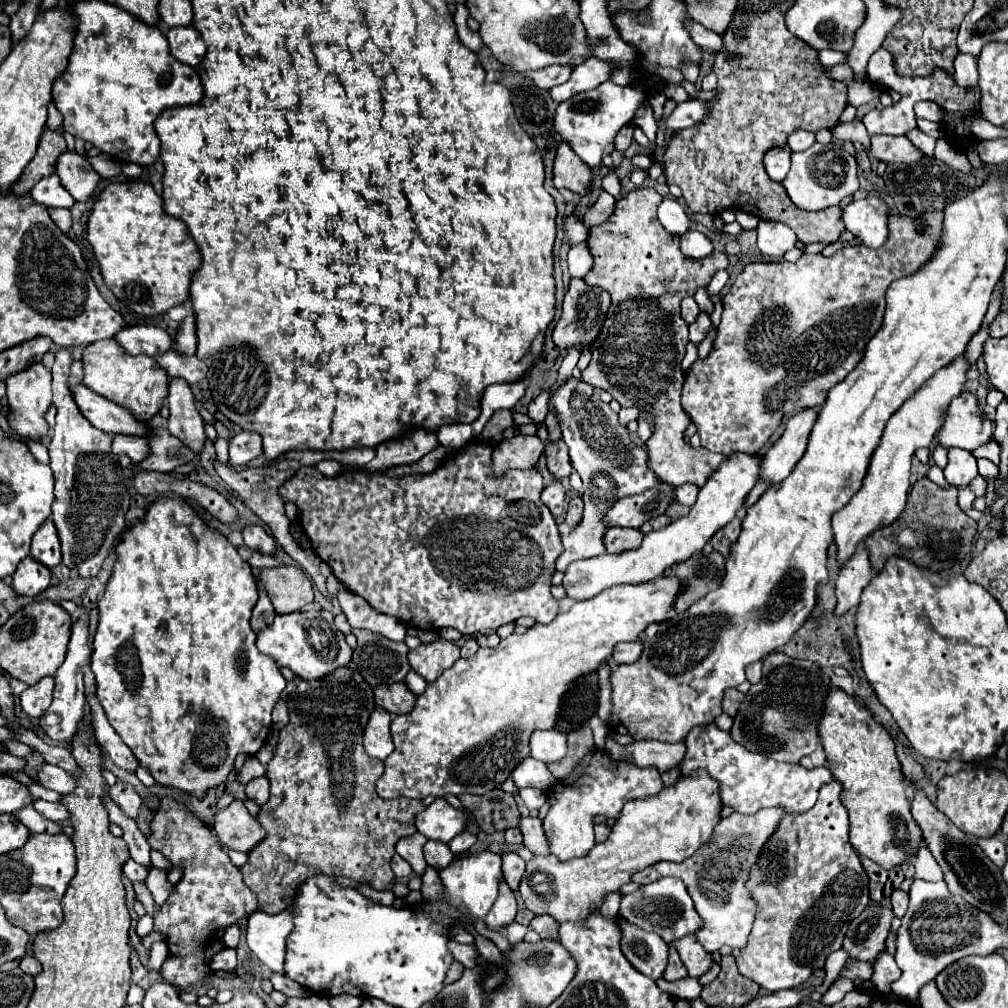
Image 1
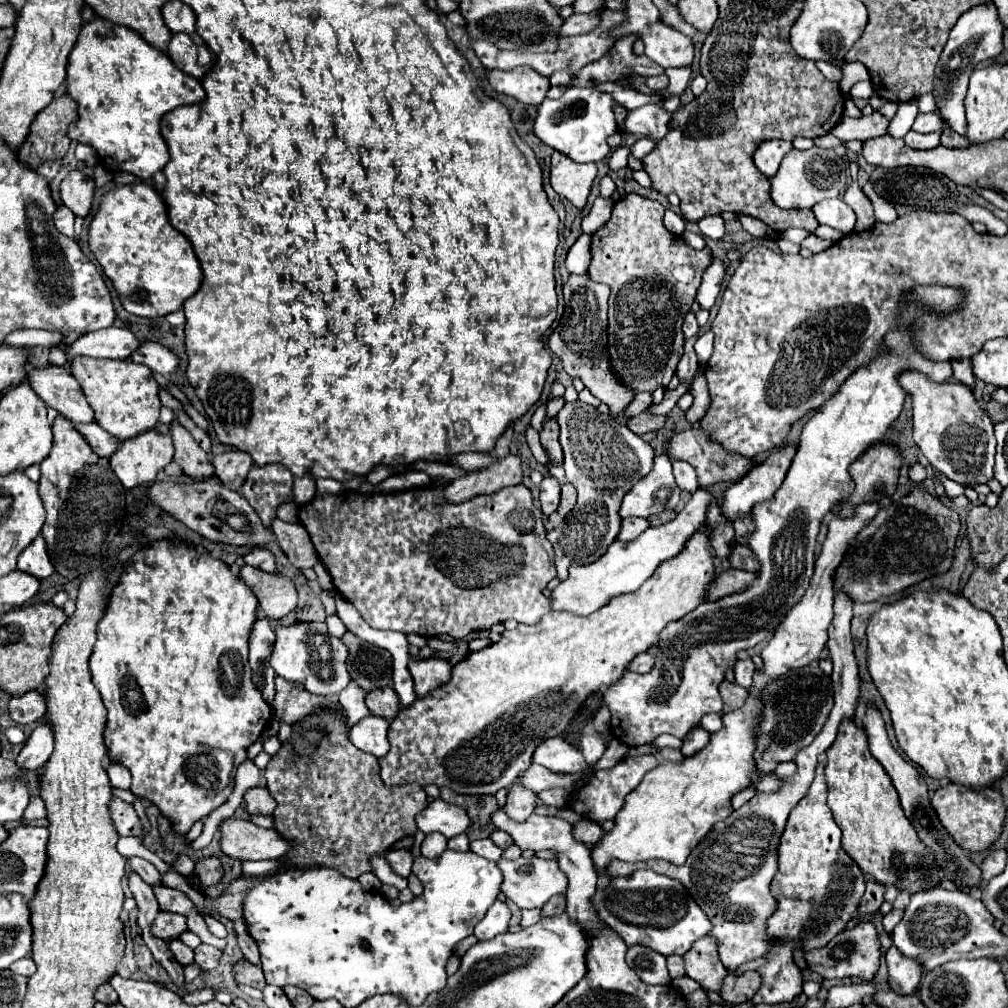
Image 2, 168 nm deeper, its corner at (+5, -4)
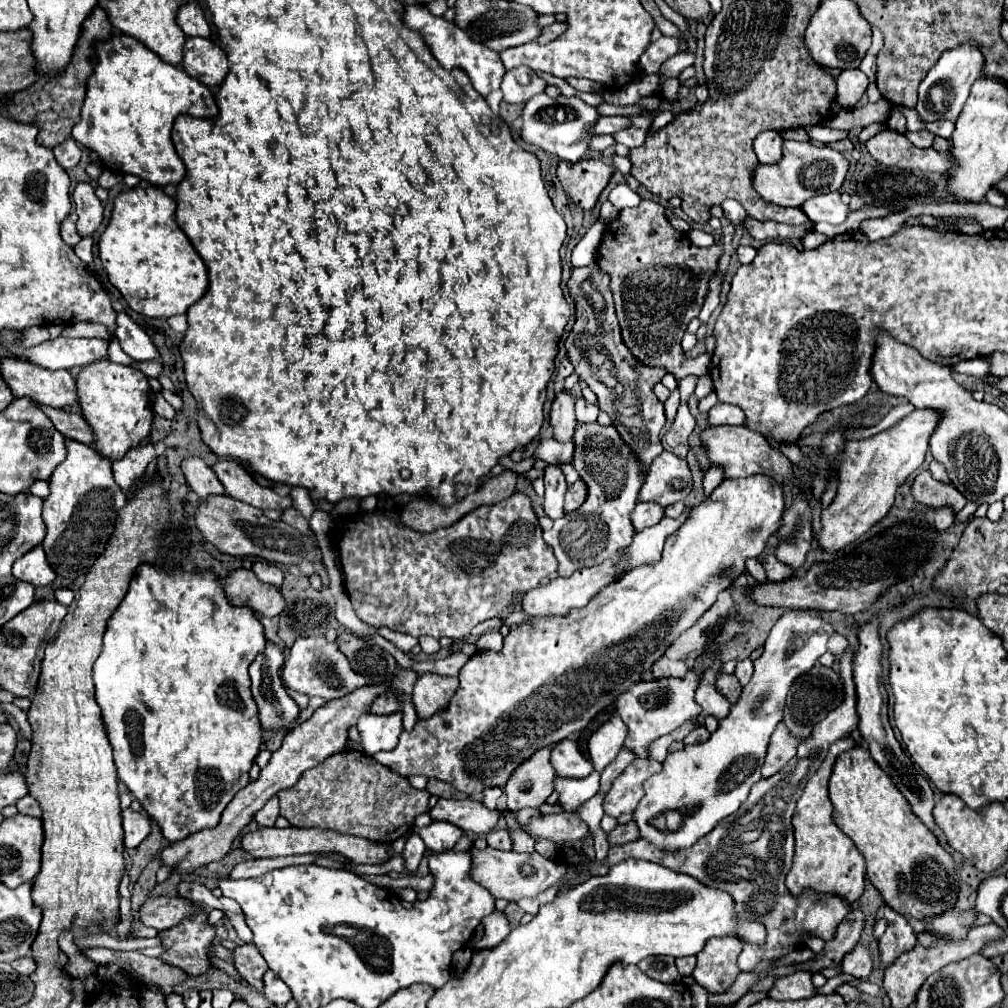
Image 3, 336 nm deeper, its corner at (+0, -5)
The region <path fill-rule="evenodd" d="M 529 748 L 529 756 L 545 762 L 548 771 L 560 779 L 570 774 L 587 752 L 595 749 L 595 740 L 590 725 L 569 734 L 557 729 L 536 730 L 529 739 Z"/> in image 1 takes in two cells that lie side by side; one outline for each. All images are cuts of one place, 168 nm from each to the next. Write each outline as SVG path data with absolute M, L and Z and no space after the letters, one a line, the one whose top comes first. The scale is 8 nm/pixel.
M590 725L582 726L568 734L567 752L562 758L554 763L548 763L547 768L557 779L564 778L572 772L578 762L584 758L587 752L595 749L595 740Z
M557 729L536 730L529 739L529 756L547 765L562 760L567 752L567 739L568 734Z

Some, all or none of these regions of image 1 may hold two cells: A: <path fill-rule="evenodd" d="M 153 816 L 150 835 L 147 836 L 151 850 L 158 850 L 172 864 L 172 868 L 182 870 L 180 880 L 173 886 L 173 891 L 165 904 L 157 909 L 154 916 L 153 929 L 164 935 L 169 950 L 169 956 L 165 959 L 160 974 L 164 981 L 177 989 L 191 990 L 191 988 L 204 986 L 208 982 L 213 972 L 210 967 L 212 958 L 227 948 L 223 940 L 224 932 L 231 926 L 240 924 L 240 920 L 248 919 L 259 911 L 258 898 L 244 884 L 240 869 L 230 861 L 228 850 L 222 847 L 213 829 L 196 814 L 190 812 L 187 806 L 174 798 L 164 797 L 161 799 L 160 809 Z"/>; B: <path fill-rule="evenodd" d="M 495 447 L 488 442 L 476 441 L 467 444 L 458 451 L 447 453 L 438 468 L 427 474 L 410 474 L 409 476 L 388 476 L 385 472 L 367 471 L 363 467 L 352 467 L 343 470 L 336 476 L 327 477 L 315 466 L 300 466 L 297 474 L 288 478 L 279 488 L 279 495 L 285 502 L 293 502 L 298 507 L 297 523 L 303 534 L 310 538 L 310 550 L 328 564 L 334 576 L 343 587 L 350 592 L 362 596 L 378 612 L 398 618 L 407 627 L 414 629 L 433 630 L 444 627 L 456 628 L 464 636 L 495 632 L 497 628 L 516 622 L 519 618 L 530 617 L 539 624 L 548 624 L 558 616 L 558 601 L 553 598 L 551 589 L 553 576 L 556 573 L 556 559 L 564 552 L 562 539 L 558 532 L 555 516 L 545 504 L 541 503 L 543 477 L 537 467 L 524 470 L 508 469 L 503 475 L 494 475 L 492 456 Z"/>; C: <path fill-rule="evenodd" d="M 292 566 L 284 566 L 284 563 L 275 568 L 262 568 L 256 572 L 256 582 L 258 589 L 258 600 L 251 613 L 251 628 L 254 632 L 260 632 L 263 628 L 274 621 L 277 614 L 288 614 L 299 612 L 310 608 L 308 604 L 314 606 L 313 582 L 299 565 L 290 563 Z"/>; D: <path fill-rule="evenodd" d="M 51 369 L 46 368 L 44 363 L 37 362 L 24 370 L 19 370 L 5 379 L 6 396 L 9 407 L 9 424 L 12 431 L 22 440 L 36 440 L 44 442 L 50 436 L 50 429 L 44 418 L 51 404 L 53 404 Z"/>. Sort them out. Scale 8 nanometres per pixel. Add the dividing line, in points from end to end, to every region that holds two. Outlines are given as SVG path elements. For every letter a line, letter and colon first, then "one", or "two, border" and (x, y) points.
A: one
B: one
C: two, border (256, 575), (267, 594), (277, 613)
D: one

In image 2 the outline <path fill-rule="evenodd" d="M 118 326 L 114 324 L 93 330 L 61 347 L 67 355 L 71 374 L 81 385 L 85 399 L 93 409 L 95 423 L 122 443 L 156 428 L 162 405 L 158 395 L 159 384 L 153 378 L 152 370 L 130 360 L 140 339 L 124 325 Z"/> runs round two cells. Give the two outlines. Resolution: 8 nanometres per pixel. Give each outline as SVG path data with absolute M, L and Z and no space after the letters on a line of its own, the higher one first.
M114 324L109 328L93 330L83 334L70 345L62 345L68 361L79 356L90 356L98 359L130 359L134 350L139 347L140 339L124 325L118 328Z
M79 356L70 361L69 369L81 385L89 407L93 409L94 421L119 443L136 438L147 430L156 428L160 420L159 384L152 370L130 359L98 359Z

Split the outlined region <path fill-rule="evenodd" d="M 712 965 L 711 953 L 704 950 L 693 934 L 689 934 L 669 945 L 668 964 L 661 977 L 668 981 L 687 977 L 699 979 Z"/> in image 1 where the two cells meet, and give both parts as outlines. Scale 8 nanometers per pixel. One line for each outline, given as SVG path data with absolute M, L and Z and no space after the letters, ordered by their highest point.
M693 934L679 938L679 941L671 942L671 946L678 952L682 964L686 967L688 977L699 979L713 965L711 953L704 950Z
M669 945L668 964L661 977L668 981L676 981L688 977L686 967L682 964L678 952L671 945Z

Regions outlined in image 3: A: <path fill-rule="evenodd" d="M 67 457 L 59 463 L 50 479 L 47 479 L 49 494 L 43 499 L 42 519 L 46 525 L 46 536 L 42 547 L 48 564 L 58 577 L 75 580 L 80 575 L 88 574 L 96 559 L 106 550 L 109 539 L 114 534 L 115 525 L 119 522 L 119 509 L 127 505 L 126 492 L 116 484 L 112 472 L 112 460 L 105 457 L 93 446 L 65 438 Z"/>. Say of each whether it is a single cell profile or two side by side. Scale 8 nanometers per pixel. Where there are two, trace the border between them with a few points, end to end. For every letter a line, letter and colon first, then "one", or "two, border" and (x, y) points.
A: one

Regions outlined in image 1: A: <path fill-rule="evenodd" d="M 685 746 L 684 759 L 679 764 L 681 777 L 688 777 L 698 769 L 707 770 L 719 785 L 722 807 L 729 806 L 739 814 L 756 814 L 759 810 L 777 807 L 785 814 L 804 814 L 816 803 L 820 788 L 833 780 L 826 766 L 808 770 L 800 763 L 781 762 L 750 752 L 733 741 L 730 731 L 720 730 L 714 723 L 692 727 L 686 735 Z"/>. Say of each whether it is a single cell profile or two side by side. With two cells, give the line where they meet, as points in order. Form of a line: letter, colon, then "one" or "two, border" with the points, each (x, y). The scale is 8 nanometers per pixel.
A: one

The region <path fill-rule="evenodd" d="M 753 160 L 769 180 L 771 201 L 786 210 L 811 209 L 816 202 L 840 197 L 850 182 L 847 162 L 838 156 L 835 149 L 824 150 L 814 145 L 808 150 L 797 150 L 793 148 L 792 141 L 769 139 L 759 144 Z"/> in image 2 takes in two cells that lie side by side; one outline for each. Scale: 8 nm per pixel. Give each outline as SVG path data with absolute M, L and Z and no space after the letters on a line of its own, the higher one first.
M769 139L761 142L753 153L755 166L769 179L777 173L783 157L791 148L792 141L788 140Z
M813 146L808 150L791 148L783 157L779 170L769 178L771 201L777 206L789 210L811 209L816 202L842 196L848 188L847 162L838 156L835 149Z

